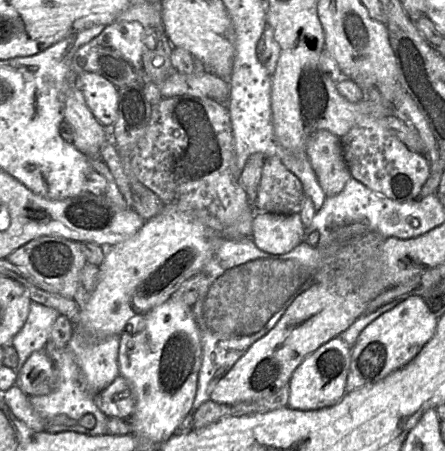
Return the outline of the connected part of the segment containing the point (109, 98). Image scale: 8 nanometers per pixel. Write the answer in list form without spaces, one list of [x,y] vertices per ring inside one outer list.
[[[82,72],[74,76],[76,87],[82,92],[86,105],[95,118],[107,129],[117,120],[118,88],[104,76]]]

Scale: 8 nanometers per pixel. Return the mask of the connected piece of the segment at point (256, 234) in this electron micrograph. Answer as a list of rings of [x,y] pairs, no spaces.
[[[256,212],[251,240],[269,254],[285,254],[304,241],[305,228],[300,213],[276,214]]]

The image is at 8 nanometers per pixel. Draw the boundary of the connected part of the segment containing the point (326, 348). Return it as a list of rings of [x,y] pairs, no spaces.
[[[341,336],[321,345],[309,355],[293,373],[289,383],[288,407],[310,411],[330,407],[346,394],[346,381],[350,367],[352,347]]]

